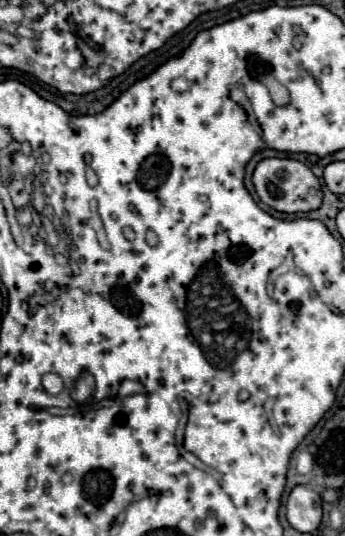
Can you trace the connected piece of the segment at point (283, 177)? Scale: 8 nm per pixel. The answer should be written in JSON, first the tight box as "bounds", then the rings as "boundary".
{"bounds":[252,158,322,214],"boundary":[[[292,158],[260,160],[252,174],[252,182],[260,200],[278,212],[286,212],[286,214],[310,212],[310,210],[316,210],[322,202],[322,190],[320,190],[318,178],[312,174],[312,170],[306,164]]]}

